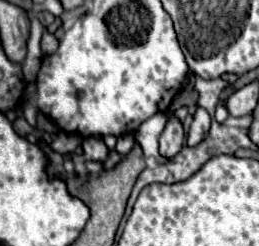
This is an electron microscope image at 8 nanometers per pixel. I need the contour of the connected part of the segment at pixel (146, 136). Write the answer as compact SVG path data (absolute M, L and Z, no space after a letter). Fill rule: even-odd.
M155 113L135 131L135 139L141 145L141 149L145 151L145 157L153 157L161 165L167 163L167 159L159 155L157 139L159 139L161 131L165 129L165 125L167 125L167 113Z

